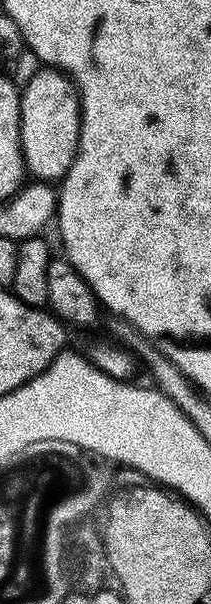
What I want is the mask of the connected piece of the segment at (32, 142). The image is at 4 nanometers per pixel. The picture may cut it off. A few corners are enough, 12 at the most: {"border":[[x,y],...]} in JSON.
{"border":[[40,68],[21,93],[27,173],[49,184],[76,158],[80,95]]}

